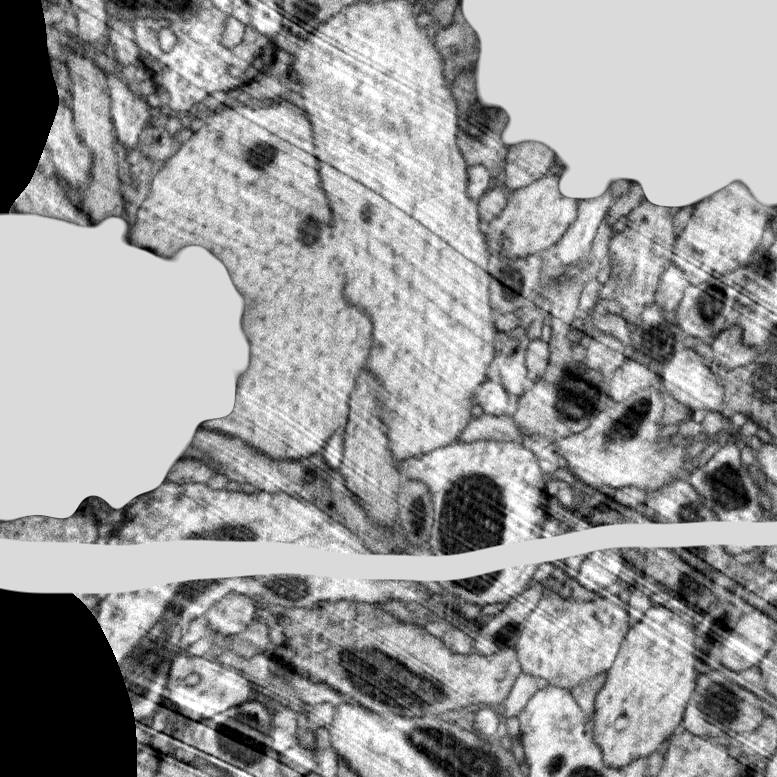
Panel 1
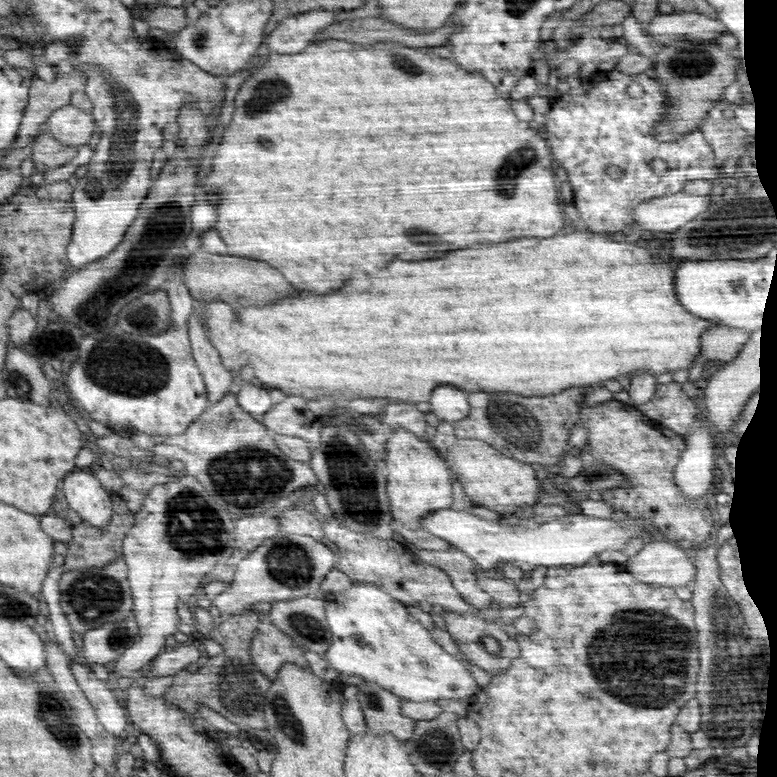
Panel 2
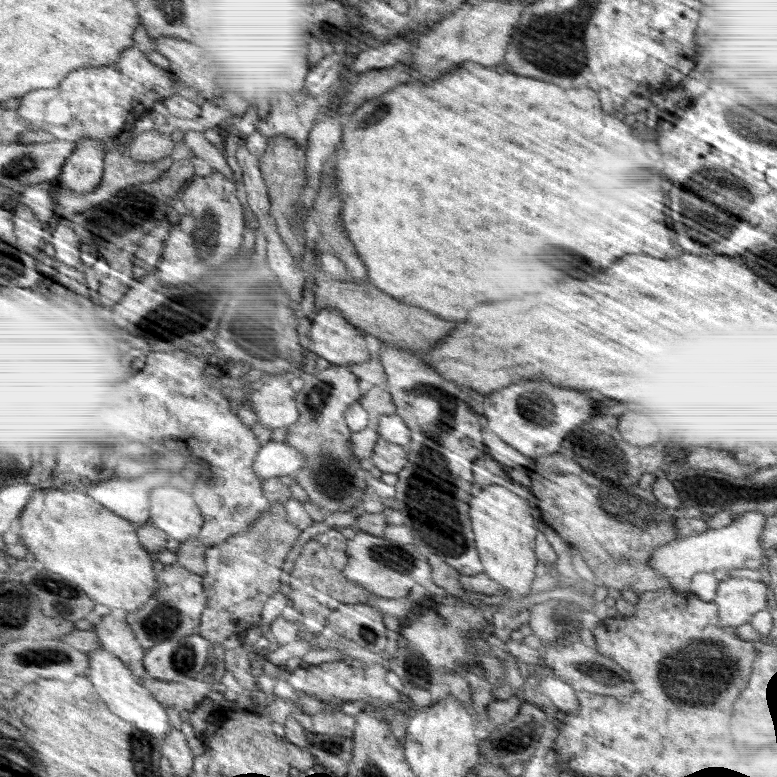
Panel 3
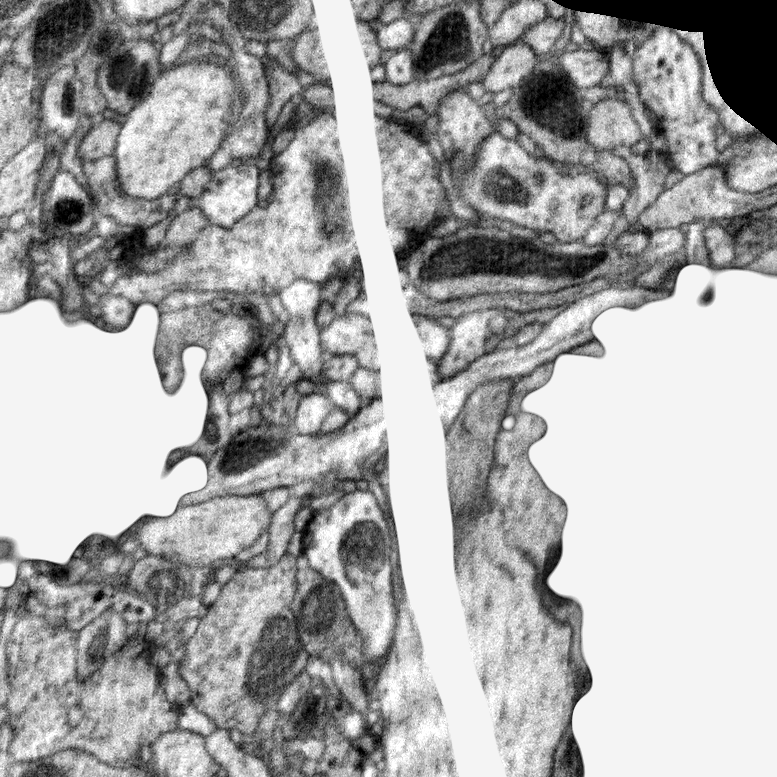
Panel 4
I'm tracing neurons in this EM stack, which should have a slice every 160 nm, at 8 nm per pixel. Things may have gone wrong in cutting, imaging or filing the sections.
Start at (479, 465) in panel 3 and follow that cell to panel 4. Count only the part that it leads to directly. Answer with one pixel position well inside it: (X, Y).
(281, 526)

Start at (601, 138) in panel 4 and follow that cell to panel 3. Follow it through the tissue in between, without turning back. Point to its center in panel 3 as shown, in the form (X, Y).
(149, 146)

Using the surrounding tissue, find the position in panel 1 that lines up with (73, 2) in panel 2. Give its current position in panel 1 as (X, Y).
(115, 638)

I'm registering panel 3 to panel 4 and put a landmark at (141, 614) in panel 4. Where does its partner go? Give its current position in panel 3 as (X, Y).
(589, 635)

